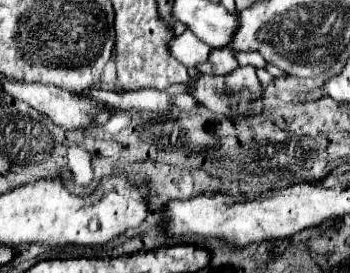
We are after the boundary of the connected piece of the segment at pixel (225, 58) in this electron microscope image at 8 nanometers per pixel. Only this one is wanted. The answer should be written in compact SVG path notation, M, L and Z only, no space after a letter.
M221 48L221 50L211 50L209 54L209 60L203 62L203 64L197 64L197 68L203 72L203 74L219 74L219 76L225 76L225 74L231 74L231 70L235 70L239 64L233 56L233 50L229 48Z

